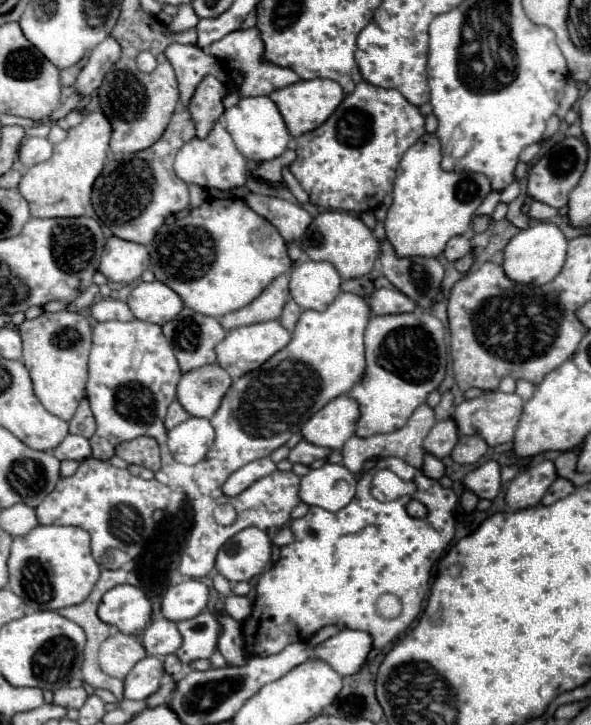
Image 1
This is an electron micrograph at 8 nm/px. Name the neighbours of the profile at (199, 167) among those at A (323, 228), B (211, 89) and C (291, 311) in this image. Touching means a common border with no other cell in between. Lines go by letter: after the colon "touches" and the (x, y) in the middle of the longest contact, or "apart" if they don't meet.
A: apart
B: touches (209, 131)
C: apart

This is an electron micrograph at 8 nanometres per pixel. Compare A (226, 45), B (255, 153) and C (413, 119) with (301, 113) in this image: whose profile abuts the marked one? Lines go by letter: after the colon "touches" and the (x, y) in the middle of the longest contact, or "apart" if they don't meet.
A: touches (282, 86)
B: touches (280, 113)
C: touches (325, 121)

